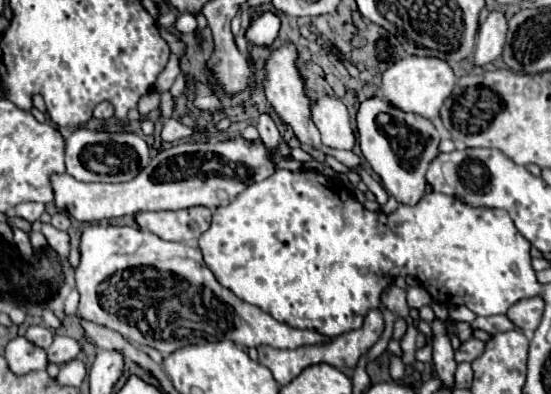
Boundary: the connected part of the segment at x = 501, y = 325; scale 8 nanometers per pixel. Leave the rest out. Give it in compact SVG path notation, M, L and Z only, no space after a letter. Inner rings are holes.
M491 315L491 317L477 317L477 319L471 323L471 327L473 327L473 329L483 329L483 331L495 335L495 333L513 329L513 323L509 321L507 315Z

